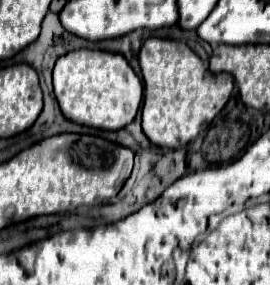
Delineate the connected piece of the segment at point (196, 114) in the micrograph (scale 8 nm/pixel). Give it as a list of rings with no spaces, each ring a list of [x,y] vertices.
[[[149,38],[139,50],[141,76],[145,84],[143,96],[143,132],[157,144],[167,148],[183,148],[199,134],[205,122],[211,122],[227,104],[235,89],[227,72],[213,74],[201,58],[181,40]]]

